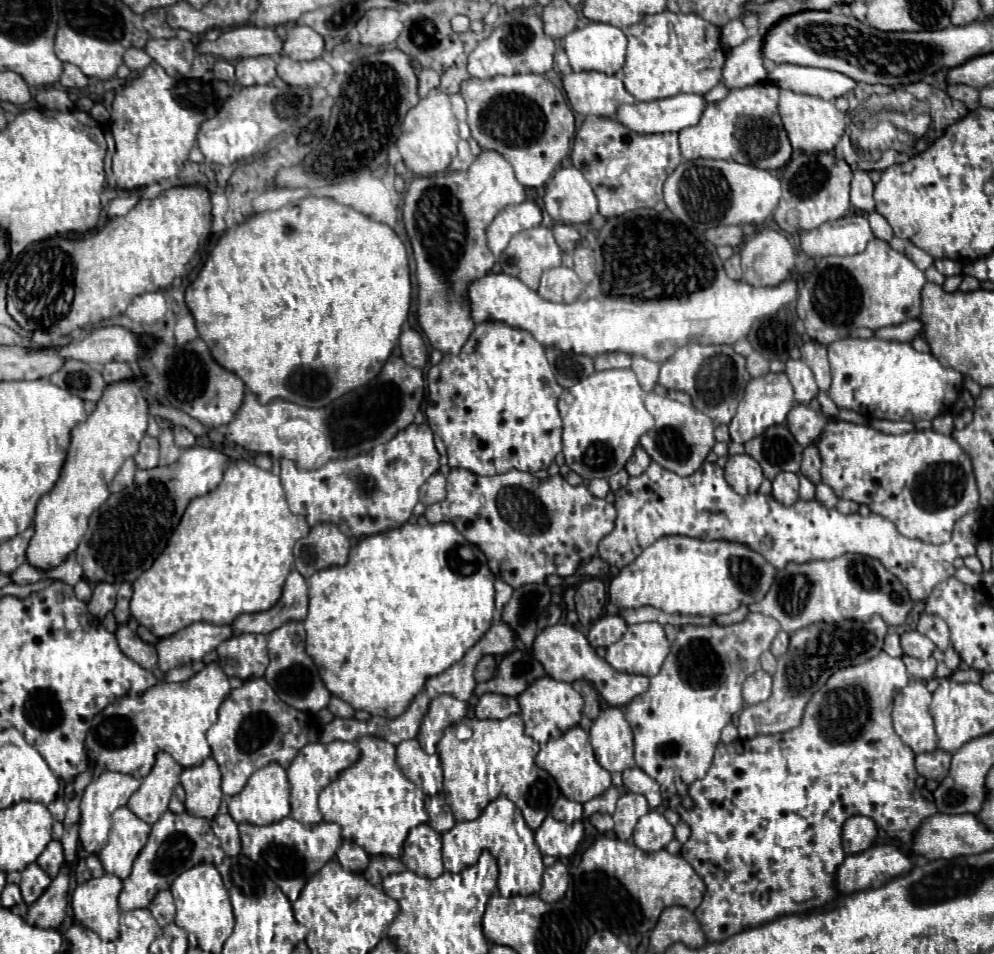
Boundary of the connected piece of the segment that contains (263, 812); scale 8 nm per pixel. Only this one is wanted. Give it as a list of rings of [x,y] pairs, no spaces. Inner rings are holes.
[[[268,763],[258,769],[246,783],[246,787],[232,797],[224,797],[228,803],[228,811],[236,823],[254,823],[254,825],[270,825],[276,823],[290,813],[290,783],[286,769],[278,763]]]

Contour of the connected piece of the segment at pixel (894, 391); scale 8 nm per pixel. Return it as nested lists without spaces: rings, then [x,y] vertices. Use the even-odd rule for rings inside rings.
[[[846,337],[828,345],[832,369],[830,399],[838,409],[856,411],[868,419],[888,421],[922,421],[934,419],[956,401],[962,387],[962,375],[944,367],[932,353],[920,353],[910,343]]]

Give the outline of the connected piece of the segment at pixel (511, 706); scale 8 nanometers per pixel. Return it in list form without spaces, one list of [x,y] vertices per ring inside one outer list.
[[[484,693],[478,699],[474,713],[478,719],[506,719],[510,715],[520,713],[520,707],[514,697],[504,697],[498,693]]]

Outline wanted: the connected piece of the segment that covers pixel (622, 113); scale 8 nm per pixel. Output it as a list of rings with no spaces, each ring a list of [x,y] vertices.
[[[680,93],[648,103],[622,105],[616,119],[636,133],[682,131],[700,121],[706,101],[702,95]]]

